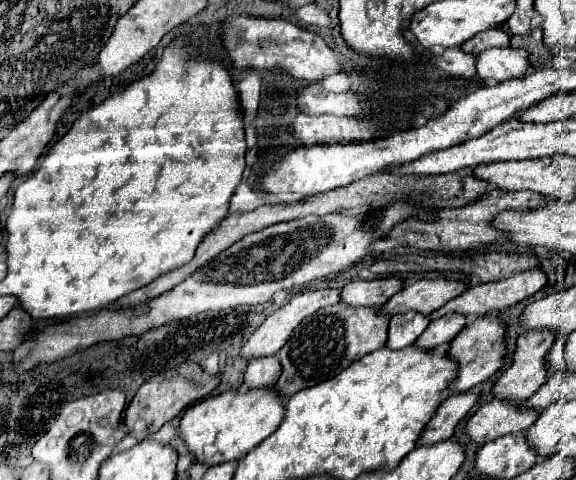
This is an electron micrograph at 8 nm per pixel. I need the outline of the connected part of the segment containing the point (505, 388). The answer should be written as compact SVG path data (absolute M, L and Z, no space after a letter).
M529 331L529 333L519 335L511 367L505 369L501 373L501 377L495 381L493 397L509 401L509 403L523 403L523 401L527 401L547 381L547 375L543 371L543 355L549 351L549 347L555 343L555 339L559 339L559 337L551 335L551 331Z

